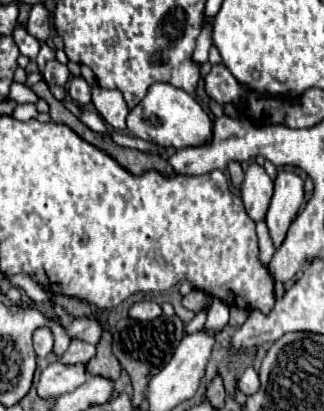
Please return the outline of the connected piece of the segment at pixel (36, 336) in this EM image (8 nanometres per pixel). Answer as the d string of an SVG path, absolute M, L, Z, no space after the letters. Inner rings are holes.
M47 326L43 328L37 328L33 332L33 348L35 348L35 354L45 358L51 354L51 348L53 348L53 334Z

